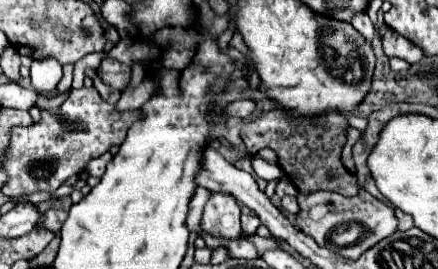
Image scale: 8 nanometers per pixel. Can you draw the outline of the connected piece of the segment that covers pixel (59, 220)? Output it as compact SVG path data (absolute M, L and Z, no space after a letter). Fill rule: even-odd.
M51 208L51 210L47 210L47 214L45 214L45 226L47 226L49 230L53 230L53 232L59 232L65 220L67 220L67 212L65 212L65 210Z

